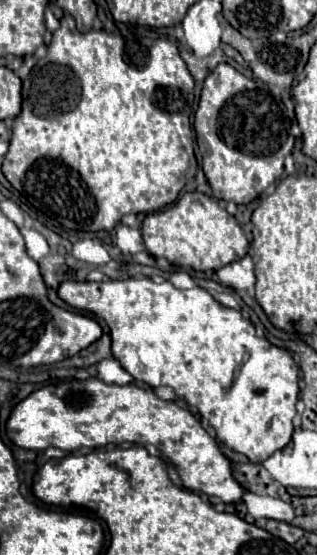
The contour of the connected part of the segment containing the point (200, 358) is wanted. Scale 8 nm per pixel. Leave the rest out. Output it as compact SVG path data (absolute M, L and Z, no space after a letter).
M150 278L106 282L68 280L60 286L58 296L72 308L92 312L110 326L112 354L136 380L152 388L174 388L180 398L198 408L200 416L210 422L220 442L234 452L248 456L250 462L264 462L292 440L292 420L300 398L300 370L294 362L294 354L274 346L266 338L258 338L254 324L246 320L240 310L222 306L204 288L194 286L190 290L178 290L170 282L156 284Z

